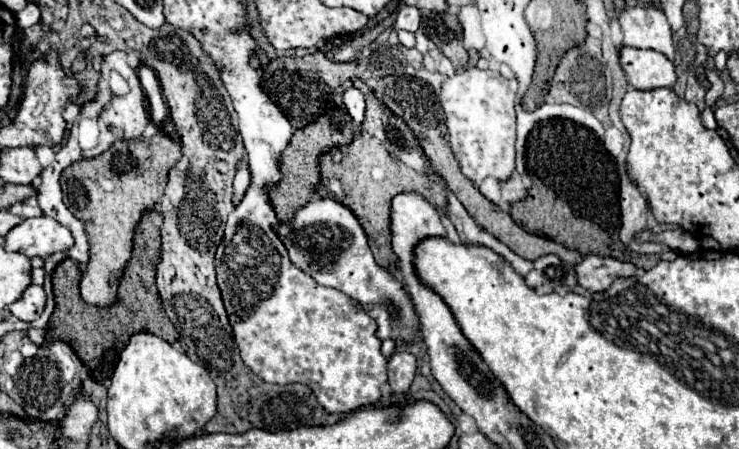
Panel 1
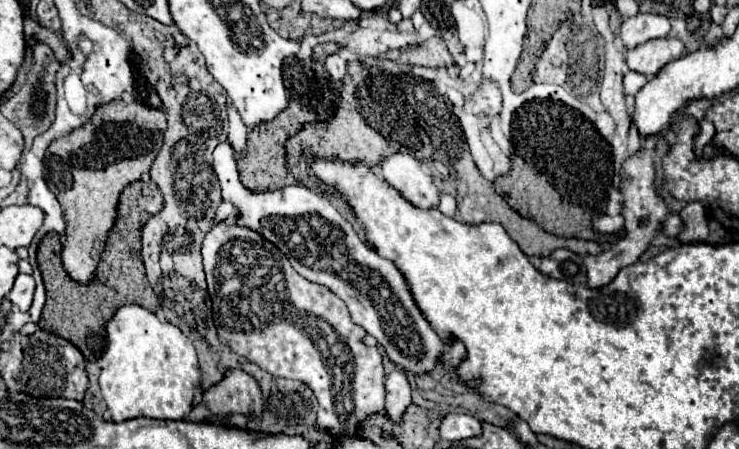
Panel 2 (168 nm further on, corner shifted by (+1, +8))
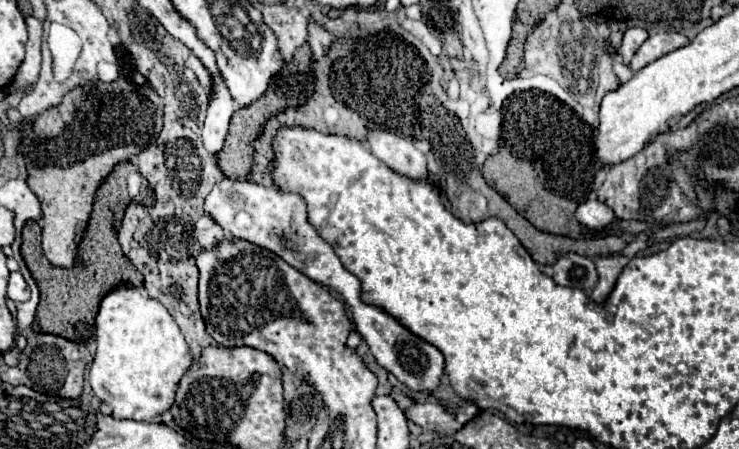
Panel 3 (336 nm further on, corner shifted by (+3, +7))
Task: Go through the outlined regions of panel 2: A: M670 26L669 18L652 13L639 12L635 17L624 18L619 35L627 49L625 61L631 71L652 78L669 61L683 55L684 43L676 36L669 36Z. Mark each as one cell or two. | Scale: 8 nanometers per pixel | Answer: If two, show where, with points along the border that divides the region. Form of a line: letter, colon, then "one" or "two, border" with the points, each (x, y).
A: two, border (668, 36), (650, 38), (627, 50)

